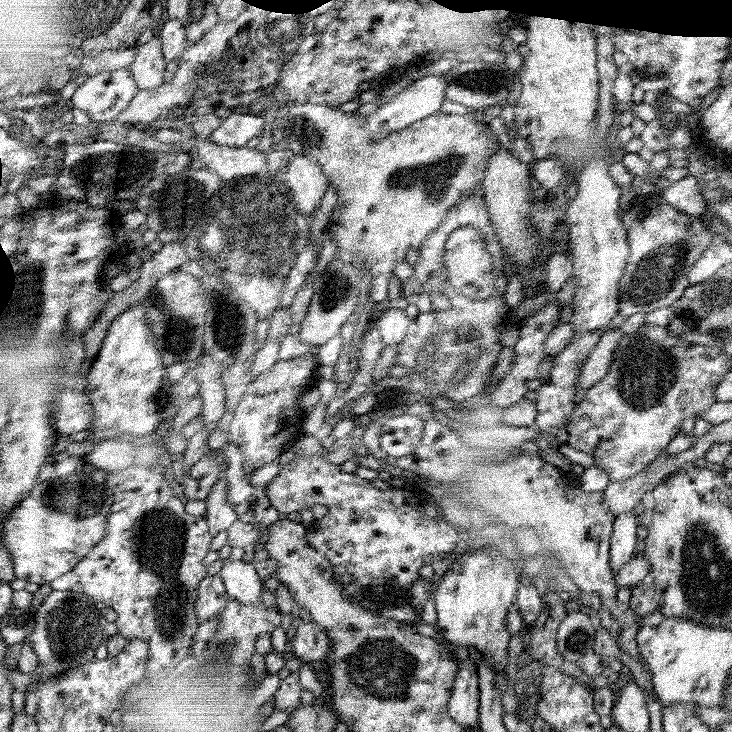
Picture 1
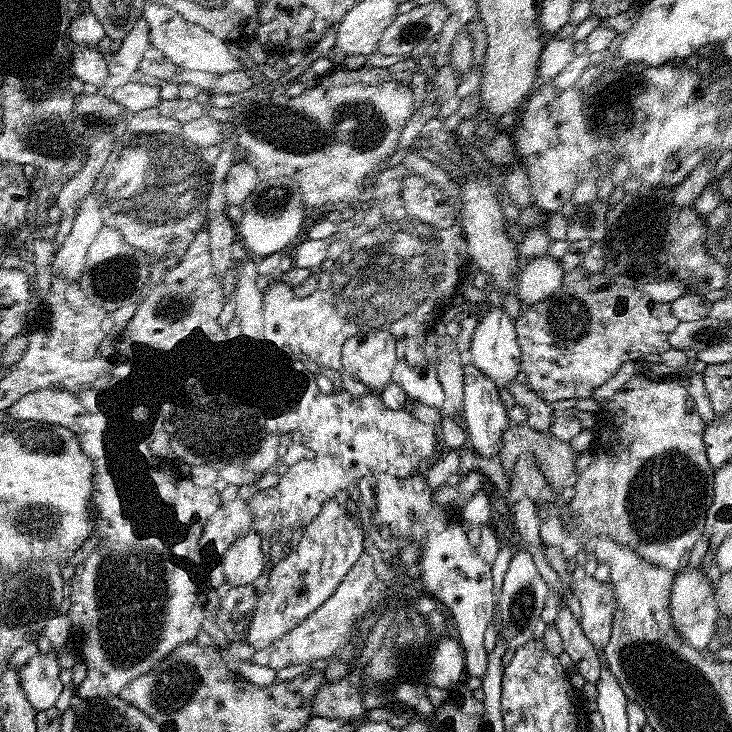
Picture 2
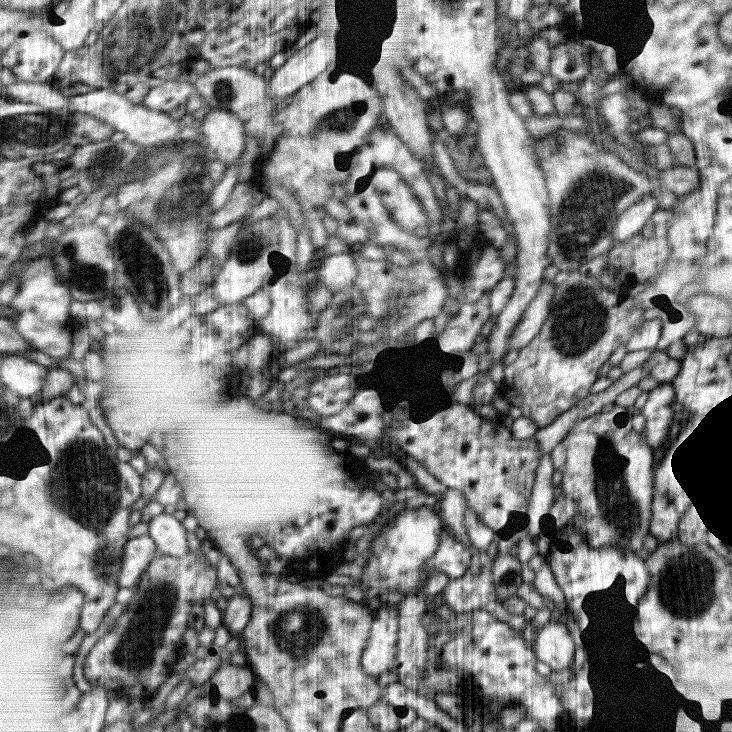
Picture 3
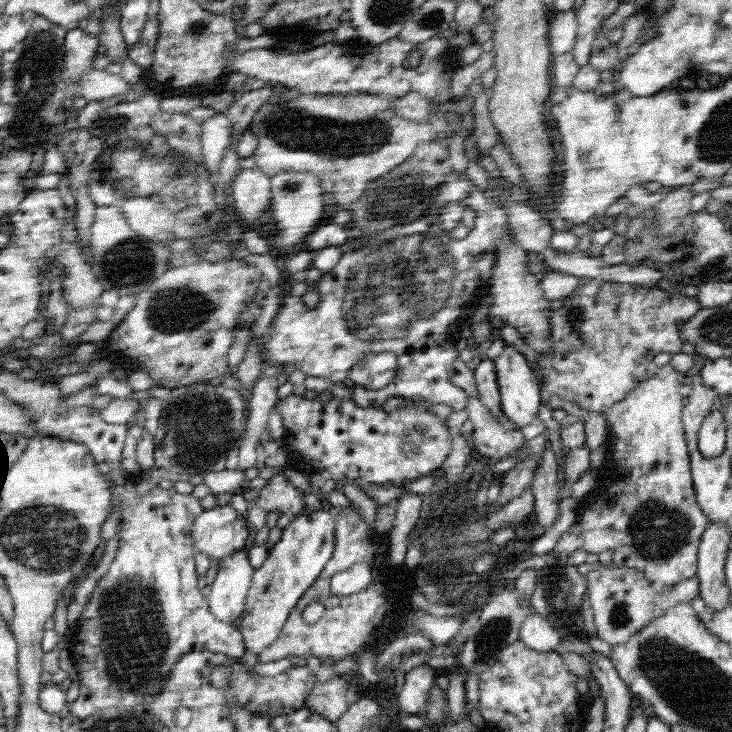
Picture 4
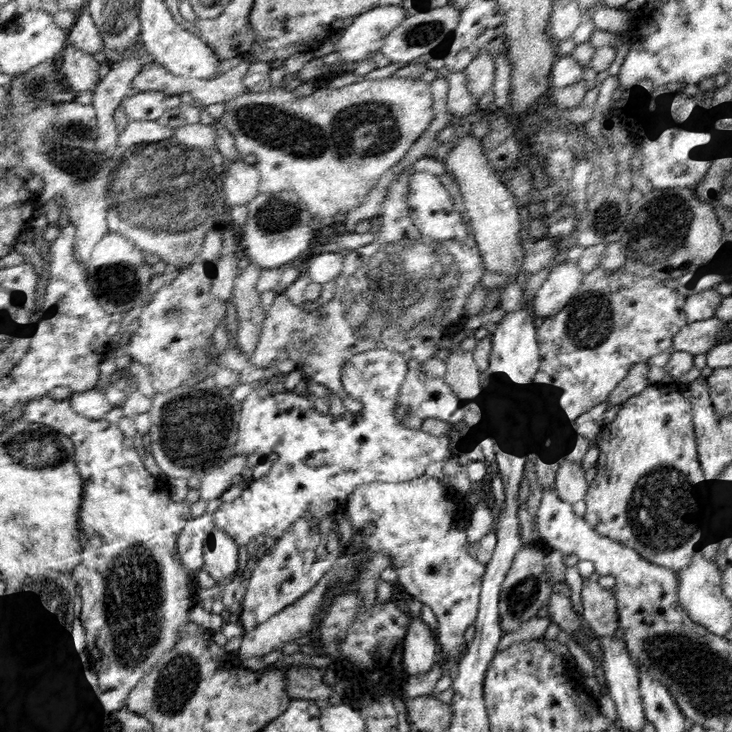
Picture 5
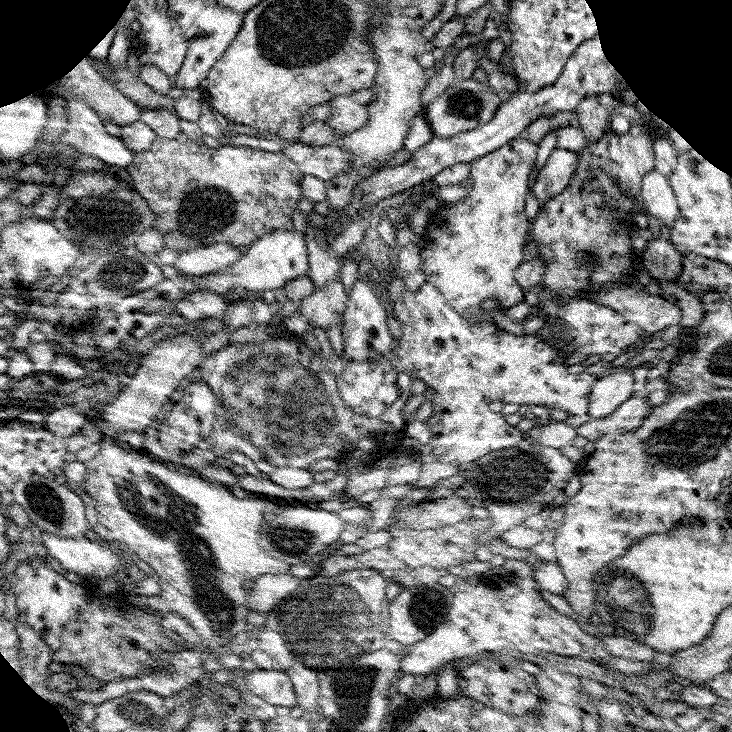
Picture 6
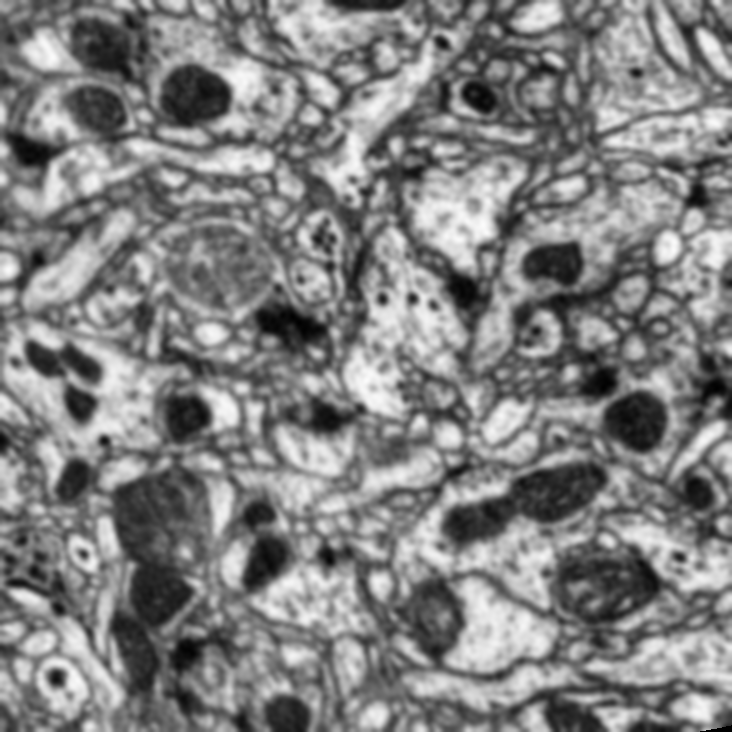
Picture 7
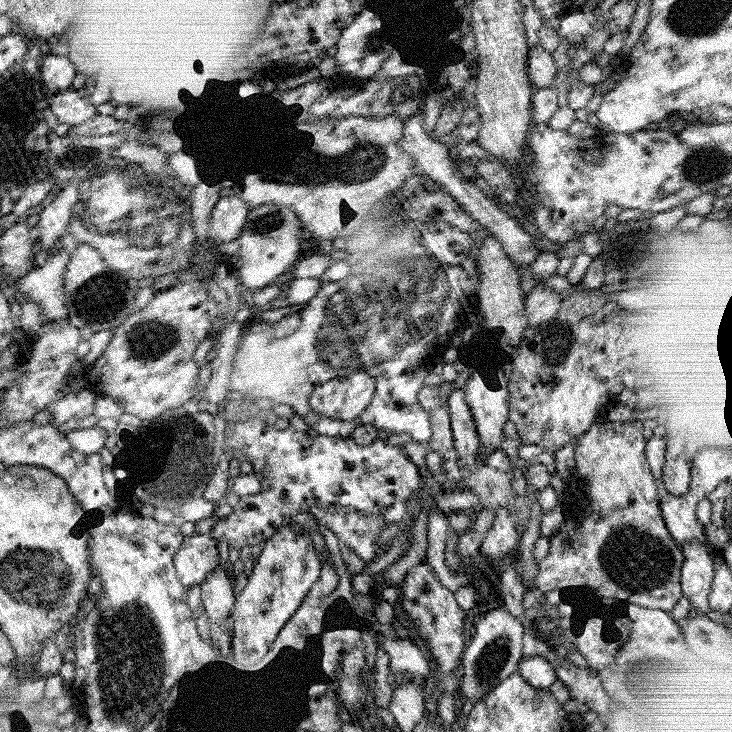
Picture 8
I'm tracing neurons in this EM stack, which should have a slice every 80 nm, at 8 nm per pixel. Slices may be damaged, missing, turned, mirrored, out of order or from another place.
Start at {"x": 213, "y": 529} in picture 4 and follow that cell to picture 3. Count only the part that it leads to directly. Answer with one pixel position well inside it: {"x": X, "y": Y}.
{"x": 140, "y": 551}

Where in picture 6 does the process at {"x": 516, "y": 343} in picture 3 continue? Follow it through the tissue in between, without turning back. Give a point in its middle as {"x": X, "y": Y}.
{"x": 200, "y": 260}

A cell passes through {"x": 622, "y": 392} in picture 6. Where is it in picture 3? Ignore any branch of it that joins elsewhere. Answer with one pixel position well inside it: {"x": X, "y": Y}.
{"x": 170, "y": 535}

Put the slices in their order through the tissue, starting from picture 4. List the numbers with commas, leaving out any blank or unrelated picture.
4, 8, 2, 5, 6, 7, 1, 3

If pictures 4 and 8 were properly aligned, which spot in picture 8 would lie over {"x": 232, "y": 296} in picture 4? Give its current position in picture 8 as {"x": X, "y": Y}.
{"x": 201, "y": 327}

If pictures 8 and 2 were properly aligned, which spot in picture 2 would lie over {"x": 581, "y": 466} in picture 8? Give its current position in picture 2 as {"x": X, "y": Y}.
{"x": 619, "y": 408}

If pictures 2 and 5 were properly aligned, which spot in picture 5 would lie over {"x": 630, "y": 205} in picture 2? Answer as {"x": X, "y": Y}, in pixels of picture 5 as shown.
{"x": 648, "y": 205}

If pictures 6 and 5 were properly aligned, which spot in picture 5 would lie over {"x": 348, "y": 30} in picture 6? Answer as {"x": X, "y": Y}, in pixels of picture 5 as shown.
{"x": 642, "y": 535}

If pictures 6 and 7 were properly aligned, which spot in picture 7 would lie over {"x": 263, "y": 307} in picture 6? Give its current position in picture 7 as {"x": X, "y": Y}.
{"x": 221, "y": 188}

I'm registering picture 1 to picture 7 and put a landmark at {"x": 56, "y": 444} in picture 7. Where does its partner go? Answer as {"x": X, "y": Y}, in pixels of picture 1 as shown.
{"x": 361, "y": 136}

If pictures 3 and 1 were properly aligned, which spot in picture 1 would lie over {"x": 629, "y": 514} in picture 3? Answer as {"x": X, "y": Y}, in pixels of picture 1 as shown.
{"x": 719, "y": 580}

